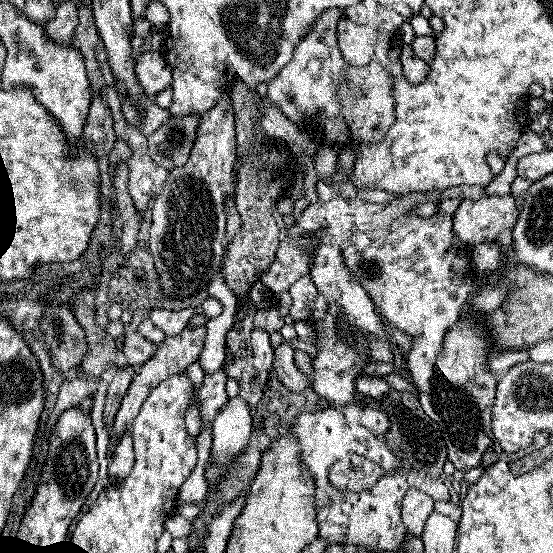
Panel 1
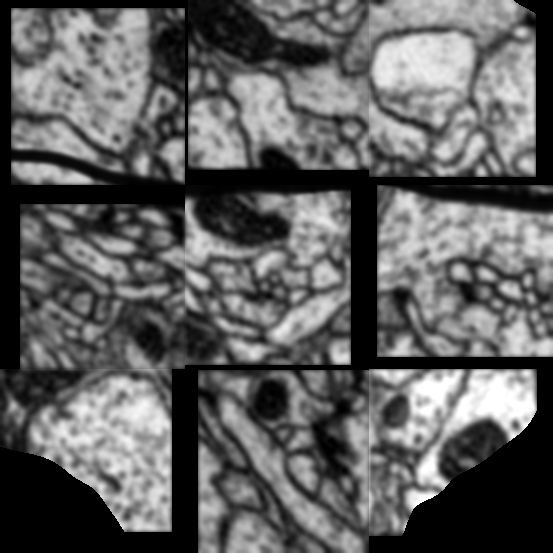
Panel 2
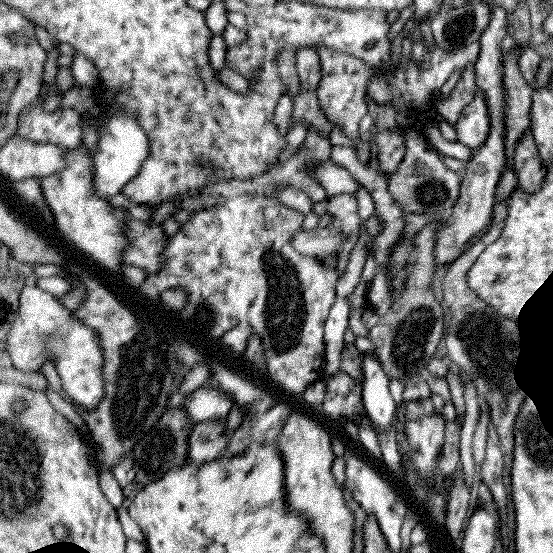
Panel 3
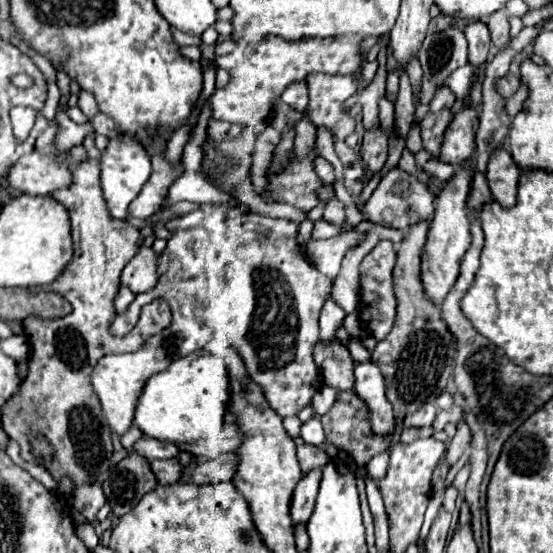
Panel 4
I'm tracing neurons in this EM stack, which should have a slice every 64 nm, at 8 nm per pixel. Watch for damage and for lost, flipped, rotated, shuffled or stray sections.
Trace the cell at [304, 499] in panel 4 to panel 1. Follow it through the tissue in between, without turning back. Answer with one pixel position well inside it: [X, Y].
[253, 372]

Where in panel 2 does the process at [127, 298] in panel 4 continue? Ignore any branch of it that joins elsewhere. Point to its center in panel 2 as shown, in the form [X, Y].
[349, 129]

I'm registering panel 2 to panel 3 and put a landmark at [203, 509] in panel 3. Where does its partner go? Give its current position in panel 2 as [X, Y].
[113, 83]

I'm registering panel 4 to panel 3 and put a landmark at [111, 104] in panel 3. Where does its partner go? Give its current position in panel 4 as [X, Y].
[117, 140]

